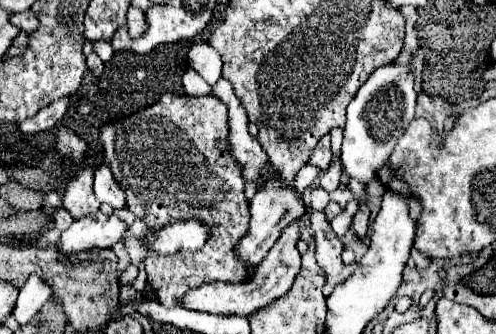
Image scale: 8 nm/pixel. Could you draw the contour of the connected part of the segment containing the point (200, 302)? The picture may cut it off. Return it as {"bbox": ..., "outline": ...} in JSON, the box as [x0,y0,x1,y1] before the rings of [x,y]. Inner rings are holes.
{"bbox":[180,221,300,315],"outline":[[[294,221],[290,227],[286,227],[286,233],[280,235],[280,239],[274,243],[274,247],[270,249],[270,253],[264,257],[264,261],[260,263],[260,267],[256,269],[254,277],[246,283],[204,283],[200,287],[188,289],[186,295],[182,295],[180,299],[180,307],[190,309],[190,311],[202,311],[202,313],[212,313],[212,315],[250,315],[262,307],[266,307],[268,303],[272,303],[274,299],[284,297],[296,275],[300,273],[300,253],[296,249],[300,235],[298,235],[298,221]]]}

